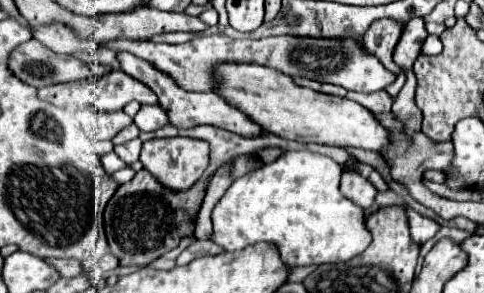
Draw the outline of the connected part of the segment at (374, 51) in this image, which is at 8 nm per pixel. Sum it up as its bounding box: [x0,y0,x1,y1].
[363,19,403,75]

